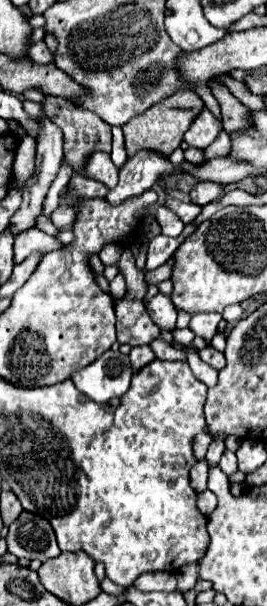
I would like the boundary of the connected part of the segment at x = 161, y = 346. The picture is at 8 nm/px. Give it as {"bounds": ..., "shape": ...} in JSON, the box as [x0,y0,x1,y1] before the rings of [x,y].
{"bounds":[150,338,187,360],"shape":[[[157,338],[150,343],[152,350],[155,352],[156,358],[161,360],[183,360],[187,358],[182,350],[176,349],[174,346],[166,343],[163,339]]]}

